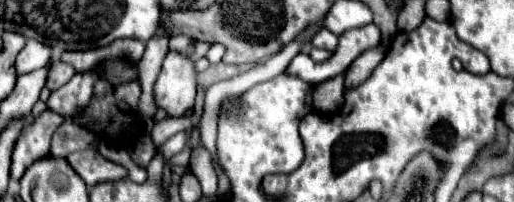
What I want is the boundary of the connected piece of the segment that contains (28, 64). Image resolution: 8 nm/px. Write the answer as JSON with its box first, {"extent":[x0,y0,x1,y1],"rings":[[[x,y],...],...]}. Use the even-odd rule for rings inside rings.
{"extent":[17,39,51,73],"rings":[[[27,39],[25,47],[17,55],[17,73],[29,73],[35,69],[45,67],[51,61],[51,49],[43,43],[37,43],[33,39]]]}

